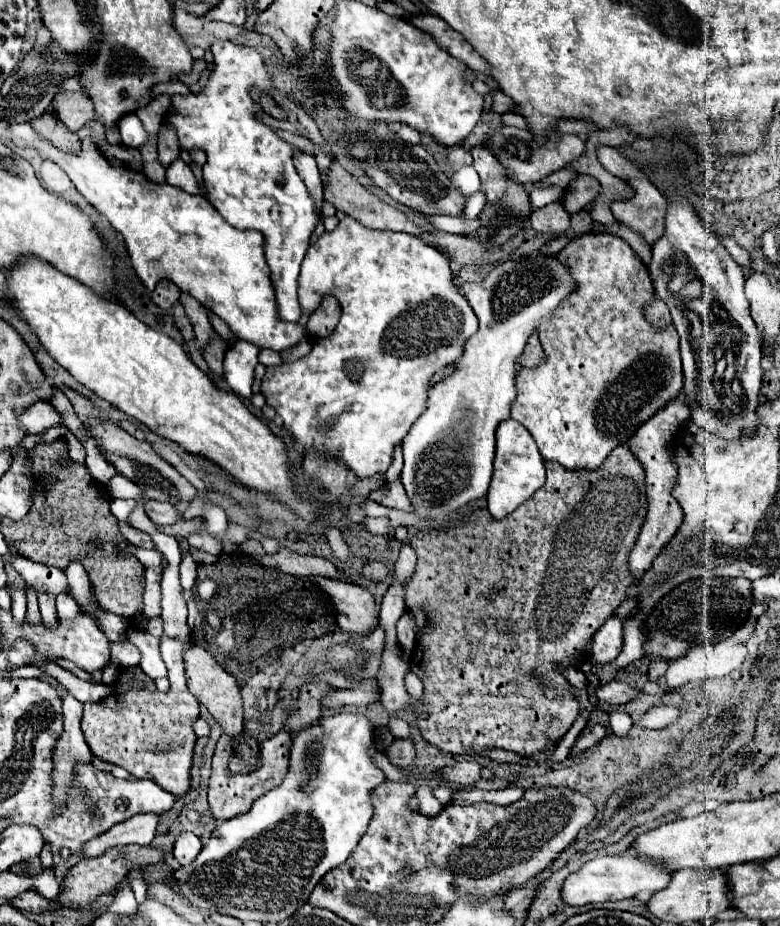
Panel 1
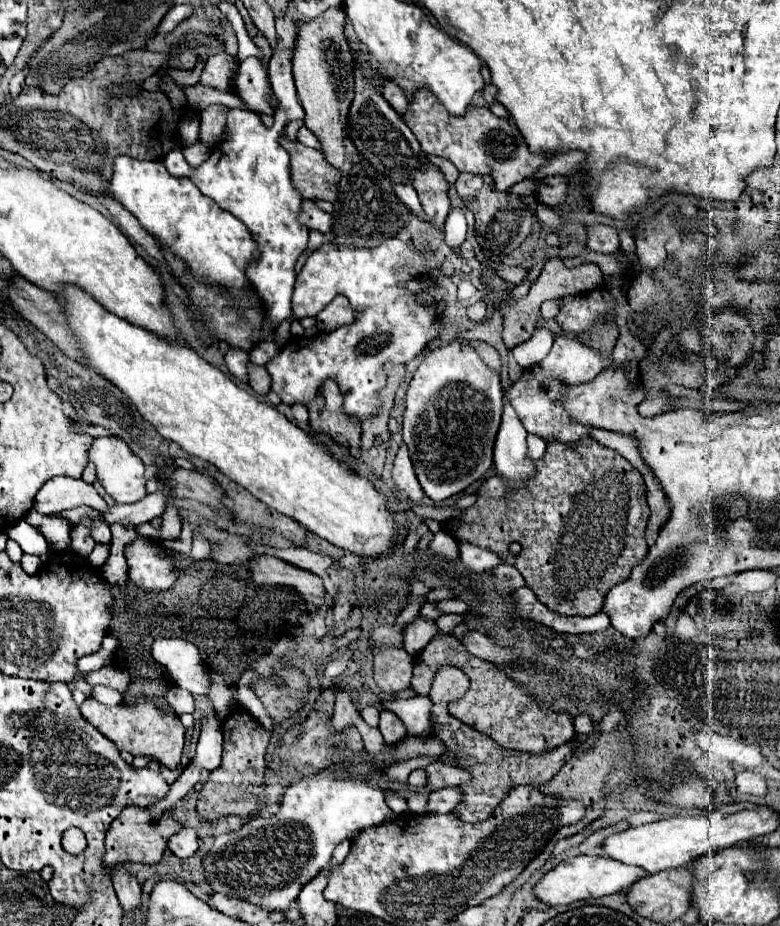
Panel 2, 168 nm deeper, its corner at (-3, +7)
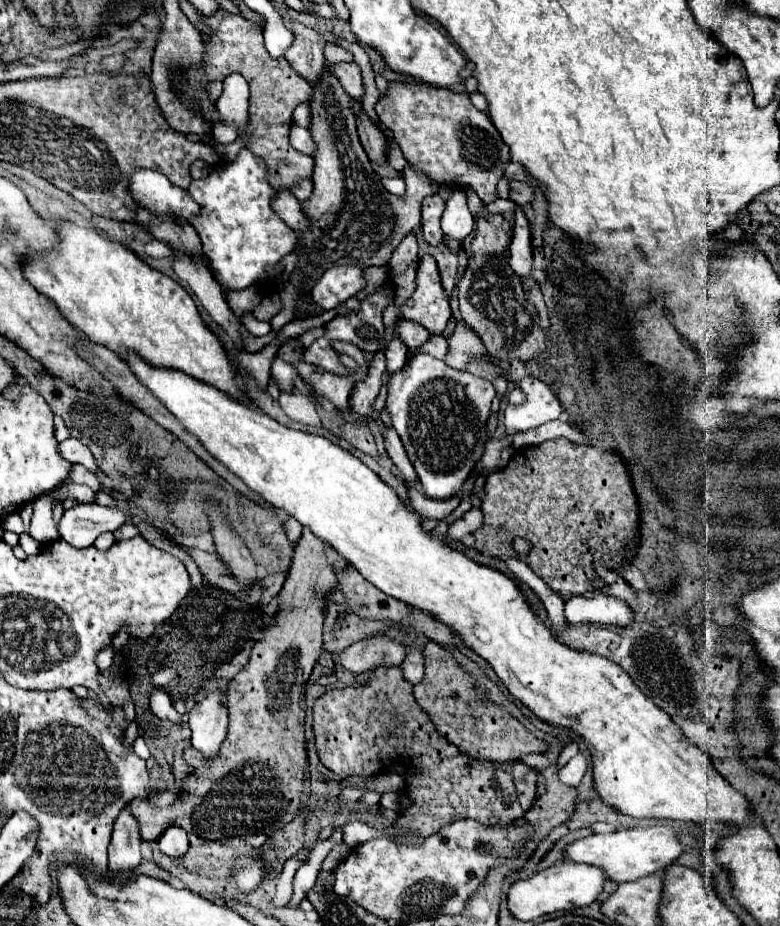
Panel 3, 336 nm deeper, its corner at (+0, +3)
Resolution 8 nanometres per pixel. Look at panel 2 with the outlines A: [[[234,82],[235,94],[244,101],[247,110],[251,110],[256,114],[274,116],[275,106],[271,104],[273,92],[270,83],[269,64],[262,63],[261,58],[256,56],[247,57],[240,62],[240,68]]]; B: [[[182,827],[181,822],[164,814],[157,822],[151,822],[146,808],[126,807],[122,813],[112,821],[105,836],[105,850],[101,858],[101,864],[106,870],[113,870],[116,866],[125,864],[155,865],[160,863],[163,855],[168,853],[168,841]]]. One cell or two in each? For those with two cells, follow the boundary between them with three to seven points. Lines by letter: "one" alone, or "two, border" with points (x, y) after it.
A: one
B: one

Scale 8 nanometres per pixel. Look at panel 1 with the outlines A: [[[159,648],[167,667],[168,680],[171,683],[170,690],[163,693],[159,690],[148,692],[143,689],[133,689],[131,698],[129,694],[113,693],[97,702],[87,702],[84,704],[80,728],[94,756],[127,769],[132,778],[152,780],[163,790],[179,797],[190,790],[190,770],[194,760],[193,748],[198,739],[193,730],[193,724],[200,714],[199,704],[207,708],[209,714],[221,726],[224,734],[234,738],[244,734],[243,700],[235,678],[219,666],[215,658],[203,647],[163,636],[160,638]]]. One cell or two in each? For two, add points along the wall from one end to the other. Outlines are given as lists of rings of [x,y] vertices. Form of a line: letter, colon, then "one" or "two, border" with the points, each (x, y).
A: two, border (186, 643), (181, 653), (185, 685), (199, 703)

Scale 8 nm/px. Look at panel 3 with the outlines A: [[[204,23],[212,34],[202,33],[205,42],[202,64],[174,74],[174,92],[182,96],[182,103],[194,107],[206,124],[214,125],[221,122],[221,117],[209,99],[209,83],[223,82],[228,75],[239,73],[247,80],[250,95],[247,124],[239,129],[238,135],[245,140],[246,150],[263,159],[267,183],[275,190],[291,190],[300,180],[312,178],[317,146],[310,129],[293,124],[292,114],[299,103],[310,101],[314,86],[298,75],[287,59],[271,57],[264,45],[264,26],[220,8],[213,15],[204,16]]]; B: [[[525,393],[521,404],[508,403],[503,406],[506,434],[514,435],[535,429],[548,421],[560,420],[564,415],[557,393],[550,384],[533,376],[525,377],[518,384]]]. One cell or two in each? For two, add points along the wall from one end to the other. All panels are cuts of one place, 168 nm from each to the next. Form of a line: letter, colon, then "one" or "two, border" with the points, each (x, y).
A: two, border (292, 123), (289, 130), (290, 144), (300, 152), (313, 158)
B: one

